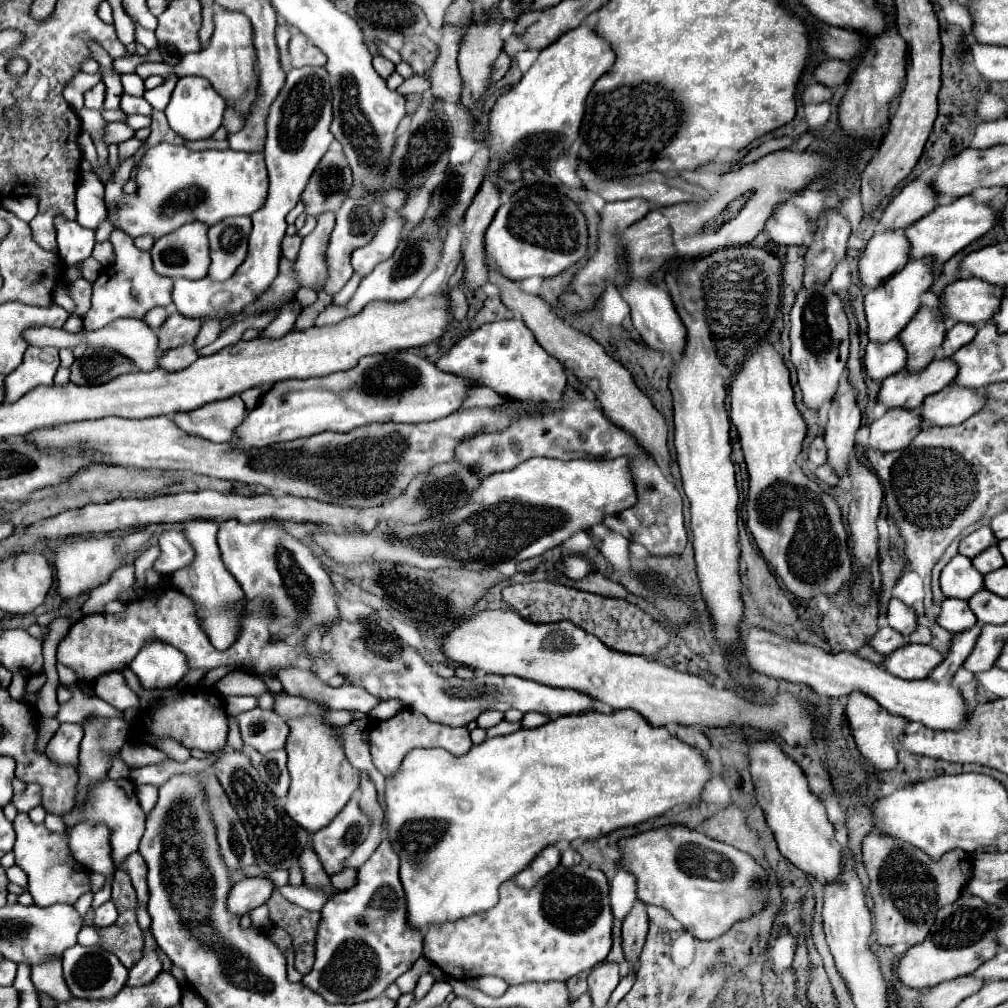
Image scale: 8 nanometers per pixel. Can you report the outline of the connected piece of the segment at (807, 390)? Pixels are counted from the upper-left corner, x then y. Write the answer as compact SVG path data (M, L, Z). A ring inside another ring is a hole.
M812 284L802 288L790 312L790 324L790 352L792 364L798 372L802 400L810 410L820 412L828 408L830 400L838 392L838 384L848 360L848 320L842 310L842 300L830 292L826 284Z

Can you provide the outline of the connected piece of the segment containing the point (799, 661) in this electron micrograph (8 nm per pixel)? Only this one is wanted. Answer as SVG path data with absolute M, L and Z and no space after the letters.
M976 624L974 628L954 634L948 656L924 680L902 680L892 676L890 672L884 672L884 668L880 668L878 664L872 664L870 660L864 660L860 656L852 656L850 652L824 652L818 646L798 644L762 628L750 628L750 634L744 636L742 656L750 670L762 672L772 678L806 684L822 698L846 698L852 692L862 692L874 698L888 712L904 716L910 722L922 722L932 730L958 730L966 722L966 704L960 690L952 686L952 676L972 652L980 628L982 624Z

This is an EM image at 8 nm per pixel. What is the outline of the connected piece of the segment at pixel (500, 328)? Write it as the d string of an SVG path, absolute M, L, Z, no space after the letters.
M520 318L484 324L478 330L462 336L450 354L442 356L436 366L444 372L462 376L478 386L488 386L508 400L558 402L566 388L566 374L562 364L552 358L534 340L534 334Z

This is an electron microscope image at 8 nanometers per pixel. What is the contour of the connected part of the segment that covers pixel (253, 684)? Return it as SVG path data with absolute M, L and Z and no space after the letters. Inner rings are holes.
M235 670L228 673L216 684L216 689L223 697L228 696L259 696L264 692L270 693L264 681L254 675Z

